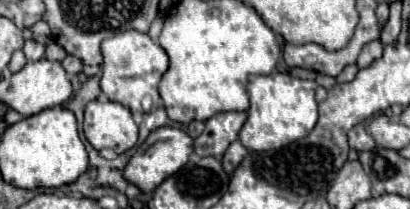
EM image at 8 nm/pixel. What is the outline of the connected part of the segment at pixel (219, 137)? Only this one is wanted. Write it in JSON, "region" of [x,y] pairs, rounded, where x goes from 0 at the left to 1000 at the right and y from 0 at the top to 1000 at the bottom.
{"region":[[[537,536],[502,574],[498,632],[473,670],[473,727],[483,746],[541,756],[551,708],[580,660],[585,612],[600,584],[600,536]]]}

